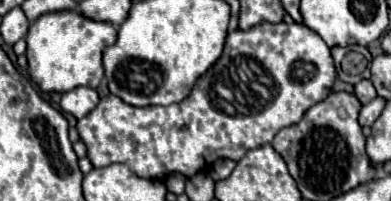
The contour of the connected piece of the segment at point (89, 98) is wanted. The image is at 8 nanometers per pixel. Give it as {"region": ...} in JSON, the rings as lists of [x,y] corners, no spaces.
{"region":[[[76,87],[72,91],[62,93],[60,107],[62,111],[74,115],[76,119],[82,119],[98,105],[98,93],[92,87]]]}

